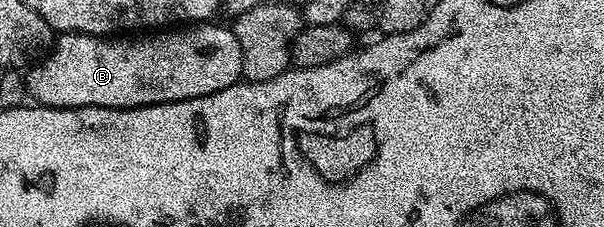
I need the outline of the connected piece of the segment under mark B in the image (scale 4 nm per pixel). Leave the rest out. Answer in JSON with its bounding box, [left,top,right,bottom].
[27,22,243,108]

